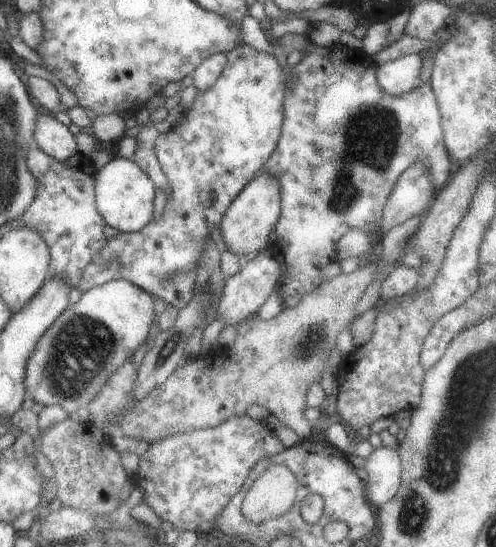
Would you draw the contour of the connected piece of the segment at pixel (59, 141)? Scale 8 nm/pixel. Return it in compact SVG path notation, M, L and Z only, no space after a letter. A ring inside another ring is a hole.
M35 114L32 138L34 144L45 155L51 156L52 159L60 162L70 158L70 156L77 152L73 135L68 131L68 127L62 125L54 118L54 114Z

